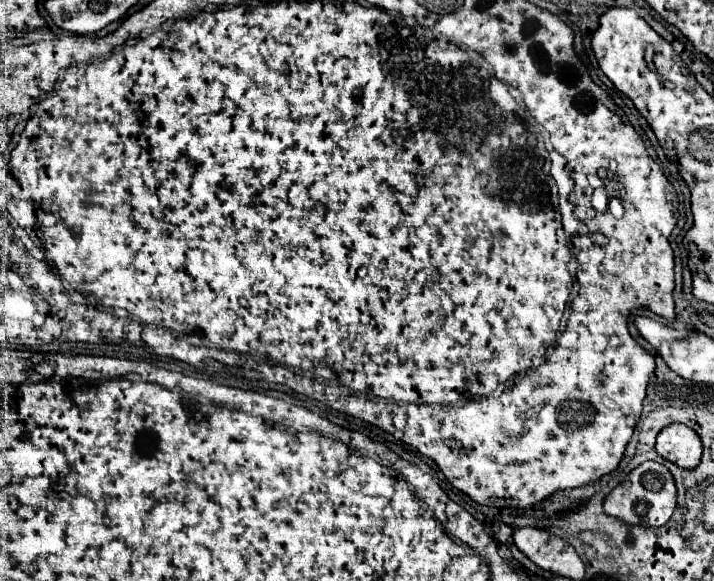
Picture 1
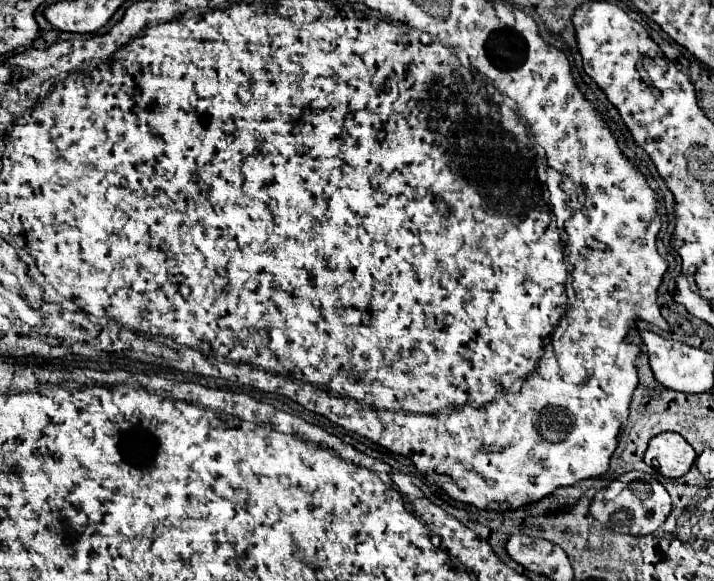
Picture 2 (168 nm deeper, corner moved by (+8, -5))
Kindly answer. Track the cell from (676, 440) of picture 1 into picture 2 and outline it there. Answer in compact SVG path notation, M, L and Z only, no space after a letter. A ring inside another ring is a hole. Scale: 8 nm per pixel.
M662 432L650 440L644 454L646 464L652 464L652 460L658 460L658 472L662 476L678 478L692 468L696 452L680 434Z

